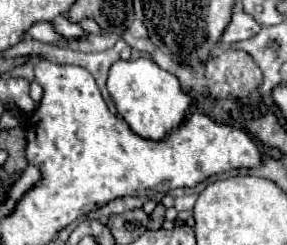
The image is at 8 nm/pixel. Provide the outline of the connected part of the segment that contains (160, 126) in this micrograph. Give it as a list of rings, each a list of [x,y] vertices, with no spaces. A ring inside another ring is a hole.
[[[149,57],[113,63],[107,77],[107,91],[131,131],[151,141],[167,139],[171,131],[179,129],[185,123],[187,113],[195,105],[195,99],[181,89],[179,79],[155,65]]]

